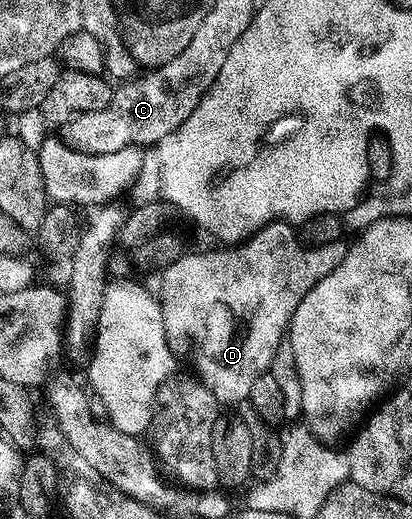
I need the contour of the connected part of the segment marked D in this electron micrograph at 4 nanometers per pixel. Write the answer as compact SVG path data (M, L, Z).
M271 221L252 237L230 247L215 247L219 249L211 249L208 253L184 252L161 273L163 326L171 354L180 362L191 361L194 376L224 406L235 407L246 402L253 391L253 383L270 370L273 355L277 355L277 347L285 340L301 299L345 259L347 247L348 242L342 240L308 249L291 223Z

